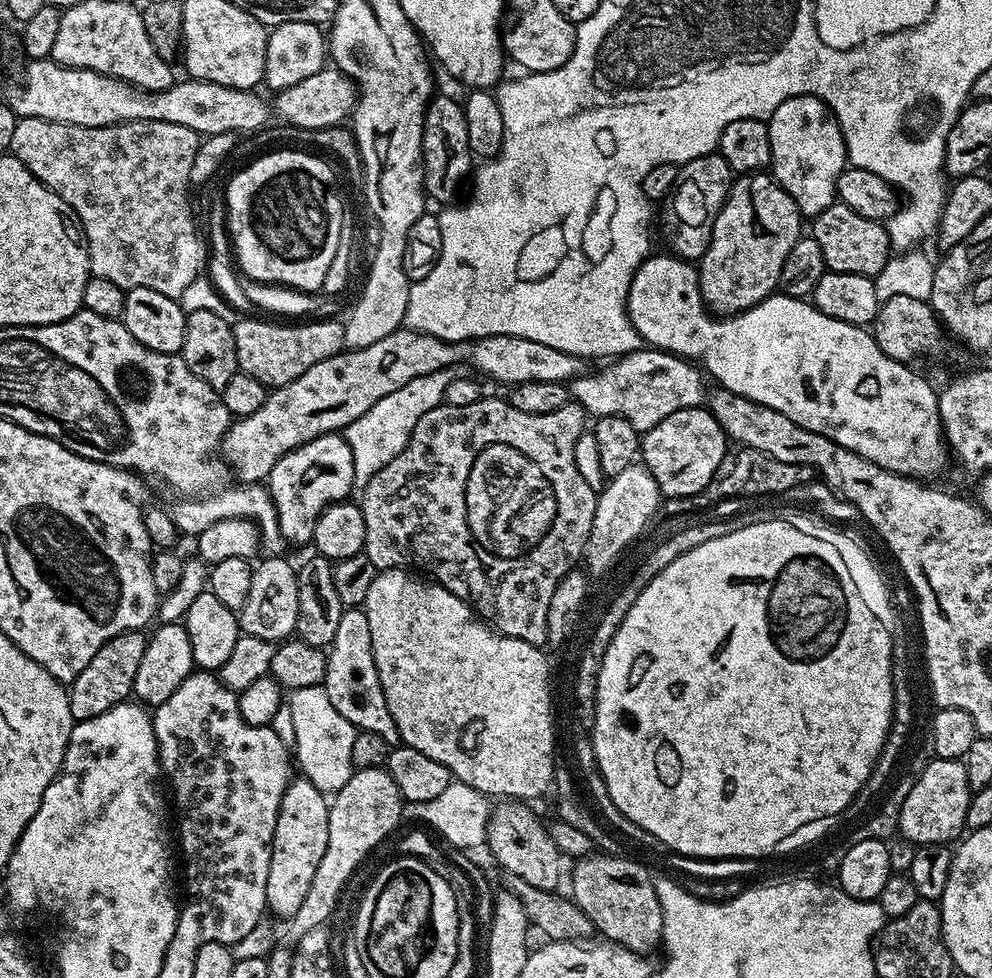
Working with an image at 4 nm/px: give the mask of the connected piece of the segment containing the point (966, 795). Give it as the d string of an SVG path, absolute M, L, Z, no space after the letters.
M929 760L929 764L921 770L920 777L913 782L912 789L905 794L904 801L899 801L898 832L917 846L947 845L952 842L948 840L955 841L965 831L966 810L970 806L973 791L968 785L963 760Z

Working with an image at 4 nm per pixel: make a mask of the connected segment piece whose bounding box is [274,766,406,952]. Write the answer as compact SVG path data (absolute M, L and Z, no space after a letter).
M387 767L357 768L353 771L350 782L346 782L346 786L342 786L342 790L331 797L328 805L326 854L322 854L322 862L318 862L318 870L314 870L314 879L310 881L310 890L306 890L302 906L298 906L281 932L279 929L275 948L292 952L303 936L310 935L319 924L326 923L335 914L340 891L347 886L356 867L402 823L405 805Z

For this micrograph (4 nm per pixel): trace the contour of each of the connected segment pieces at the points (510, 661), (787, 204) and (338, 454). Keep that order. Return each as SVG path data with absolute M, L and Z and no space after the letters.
M385 568L377 571L370 590L366 593L363 610L366 622L370 622L370 642L374 662L378 666L378 678L382 682L382 690L386 694L386 706L390 706L390 714L400 731L401 741L414 750L422 750L434 758L434 762L442 762L446 770L452 772L457 781L473 787L482 795L489 798L507 798L536 802L544 791L551 789L554 784L553 772L556 769L558 755L556 755L556 728L552 725L552 688L548 685L548 660L541 649L530 642L522 642L513 636L502 636L495 628L479 619L471 604L446 590L441 584L403 568Z
M767 171L733 179L732 189L714 222L708 248L698 261L700 292L716 314L735 314L753 308L777 291L782 262L802 235L802 217L794 198Z
M331 432L325 436L314 438L294 450L290 450L290 454L278 458L278 462L274 462L274 470L270 470L266 487L272 494L272 501L278 514L278 526L282 530L285 541L289 545L311 545L314 526L318 526L320 515L332 504L337 504L340 500L349 499L353 495L351 492L355 484L354 454L350 454L350 446L340 432Z

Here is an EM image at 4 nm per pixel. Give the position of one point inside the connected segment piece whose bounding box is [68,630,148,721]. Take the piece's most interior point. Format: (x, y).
(108, 679)

